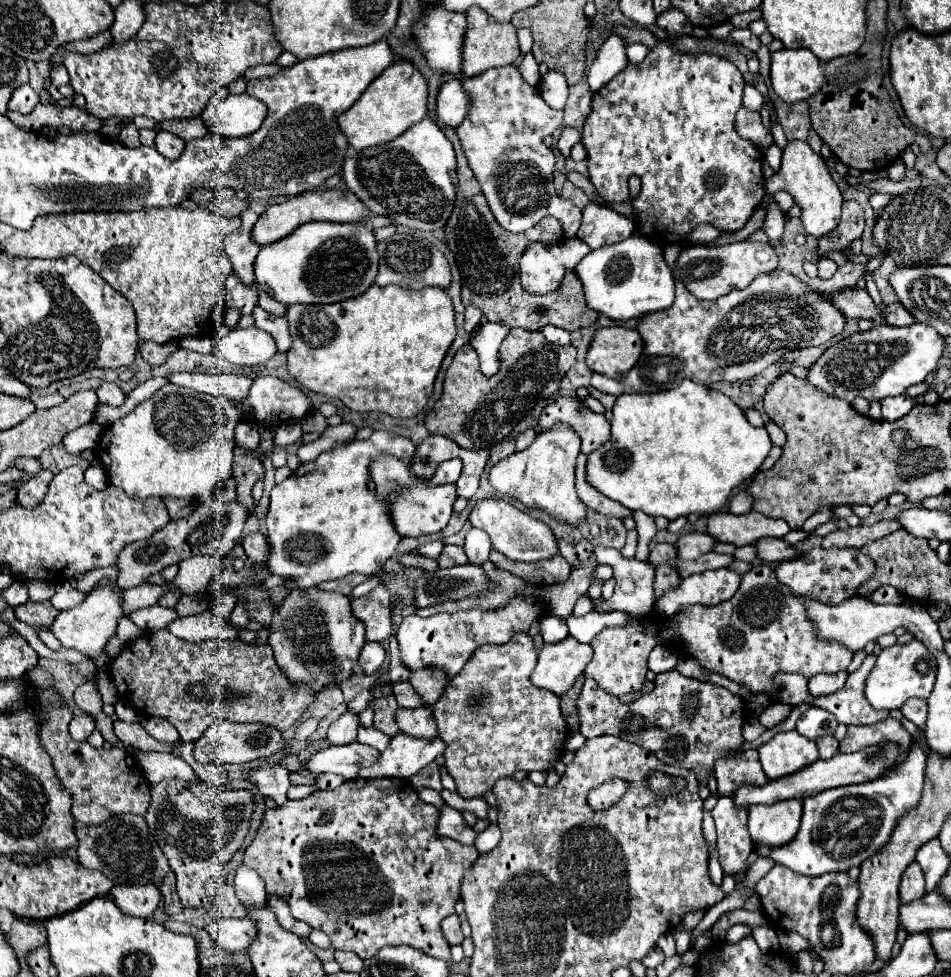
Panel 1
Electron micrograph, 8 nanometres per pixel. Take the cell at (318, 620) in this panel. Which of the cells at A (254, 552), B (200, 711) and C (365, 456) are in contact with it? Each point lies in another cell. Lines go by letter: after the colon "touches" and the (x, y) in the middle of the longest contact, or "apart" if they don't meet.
A: apart
B: touches (287, 674)
C: touches (302, 589)

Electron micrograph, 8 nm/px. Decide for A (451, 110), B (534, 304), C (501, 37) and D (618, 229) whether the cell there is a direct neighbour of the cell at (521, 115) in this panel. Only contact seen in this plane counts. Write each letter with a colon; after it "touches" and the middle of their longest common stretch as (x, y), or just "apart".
A: touches (469, 99)
B: touches (487, 200)
C: touches (486, 71)
D: touches (580, 222)

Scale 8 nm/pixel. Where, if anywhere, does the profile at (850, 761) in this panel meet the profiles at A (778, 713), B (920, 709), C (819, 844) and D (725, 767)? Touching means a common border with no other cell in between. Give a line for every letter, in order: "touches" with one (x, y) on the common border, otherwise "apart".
A: apart
B: apart
C: touches (842, 785)
D: touches (749, 783)

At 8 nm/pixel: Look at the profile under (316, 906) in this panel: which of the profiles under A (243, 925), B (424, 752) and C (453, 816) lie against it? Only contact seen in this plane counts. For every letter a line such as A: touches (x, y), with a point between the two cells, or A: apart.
A: apart
B: touches (383, 776)
C: touches (447, 838)

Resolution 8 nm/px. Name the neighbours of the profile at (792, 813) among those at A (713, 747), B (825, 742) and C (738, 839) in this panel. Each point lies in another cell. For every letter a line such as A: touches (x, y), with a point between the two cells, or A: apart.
A: apart
B: apart
C: touches (748, 829)

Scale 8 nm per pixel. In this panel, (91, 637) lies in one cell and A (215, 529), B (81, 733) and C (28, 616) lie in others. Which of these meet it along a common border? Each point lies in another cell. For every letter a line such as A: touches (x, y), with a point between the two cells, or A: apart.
A: touches (118, 586)
B: apart
C: touches (54, 619)

